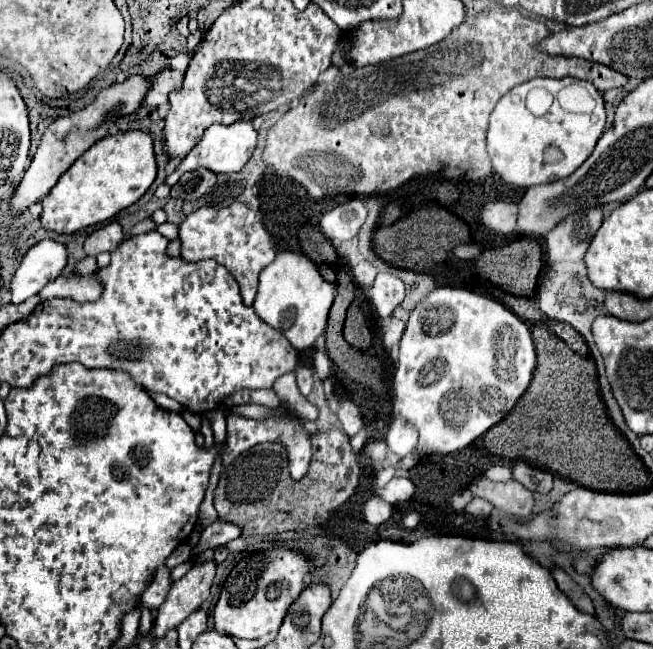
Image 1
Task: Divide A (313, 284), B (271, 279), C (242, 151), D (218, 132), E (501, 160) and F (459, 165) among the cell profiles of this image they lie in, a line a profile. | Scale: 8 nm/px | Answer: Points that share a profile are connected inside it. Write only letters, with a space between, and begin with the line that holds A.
A B
C D
E
F

